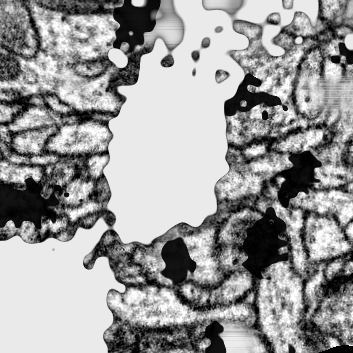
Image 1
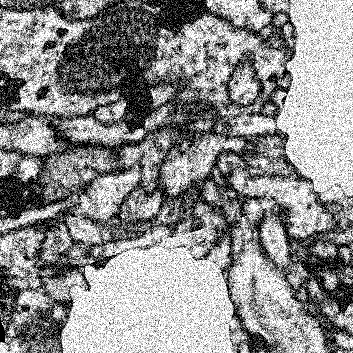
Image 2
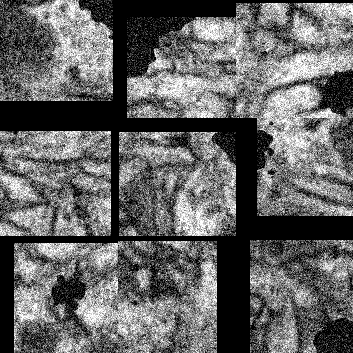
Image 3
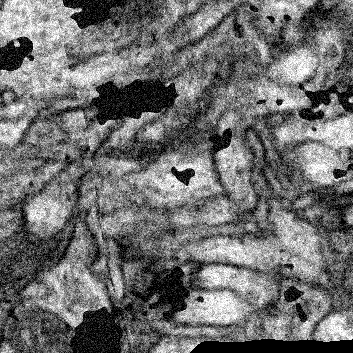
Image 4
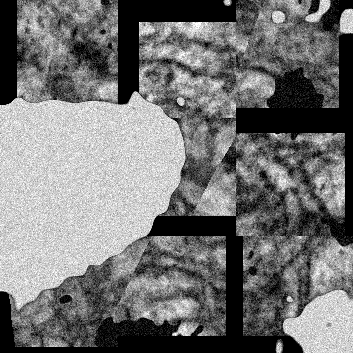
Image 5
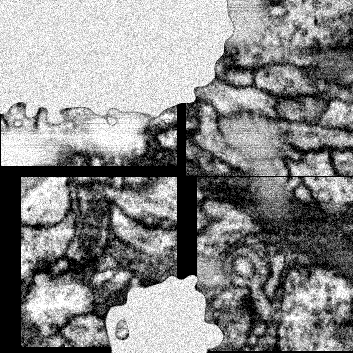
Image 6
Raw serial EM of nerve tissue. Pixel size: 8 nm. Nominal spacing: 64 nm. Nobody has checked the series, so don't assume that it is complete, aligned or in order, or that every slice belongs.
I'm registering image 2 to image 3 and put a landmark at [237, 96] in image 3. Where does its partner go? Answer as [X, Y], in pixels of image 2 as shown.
[284, 316]

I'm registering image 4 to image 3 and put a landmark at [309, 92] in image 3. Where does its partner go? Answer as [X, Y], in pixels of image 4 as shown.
[209, 273]

